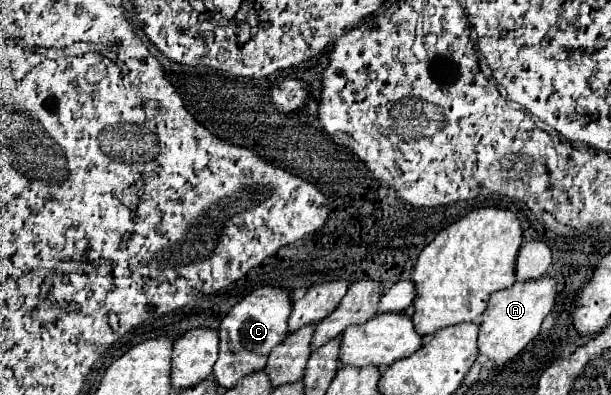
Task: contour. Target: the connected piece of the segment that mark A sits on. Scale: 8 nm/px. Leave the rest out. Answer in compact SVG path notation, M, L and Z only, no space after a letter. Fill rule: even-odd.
M550 277L526 283L514 283L510 289L492 293L478 331L478 353L488 357L494 363L494 367L502 367L540 333L544 317L554 307L554 297L556 297L556 281Z

